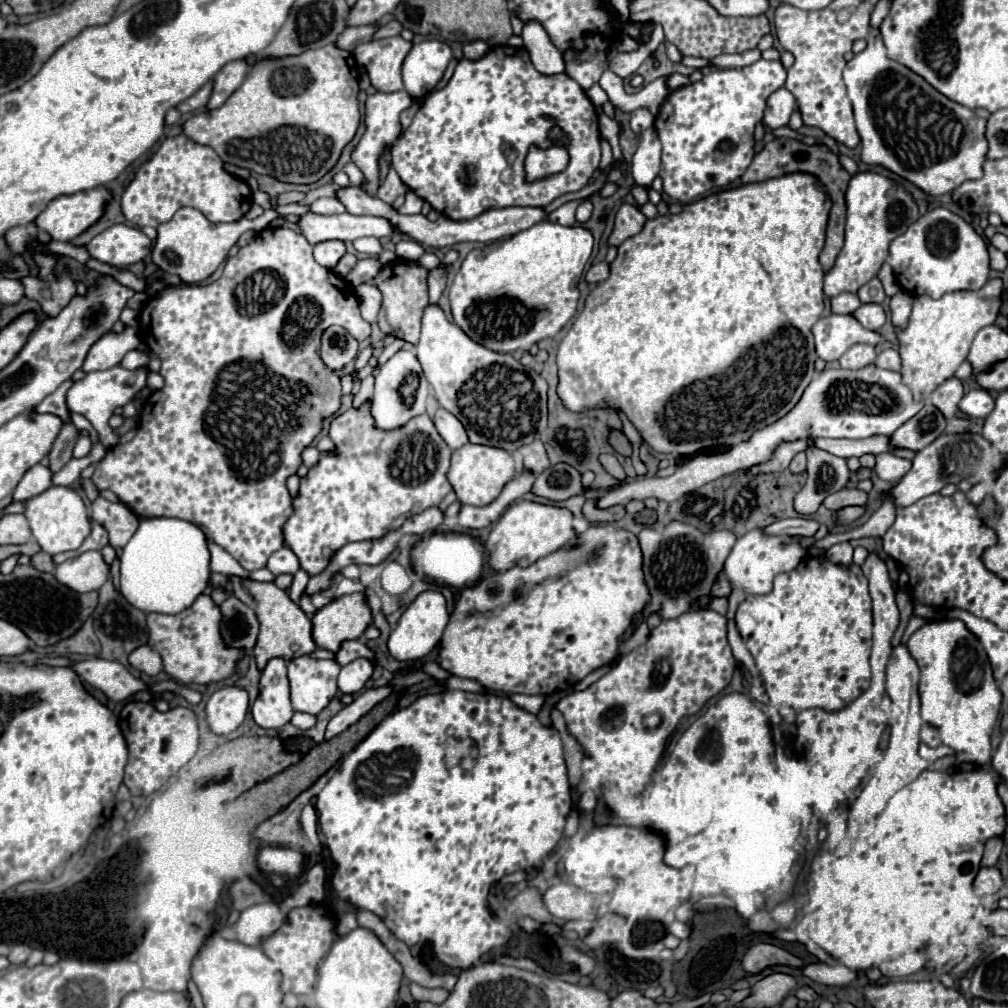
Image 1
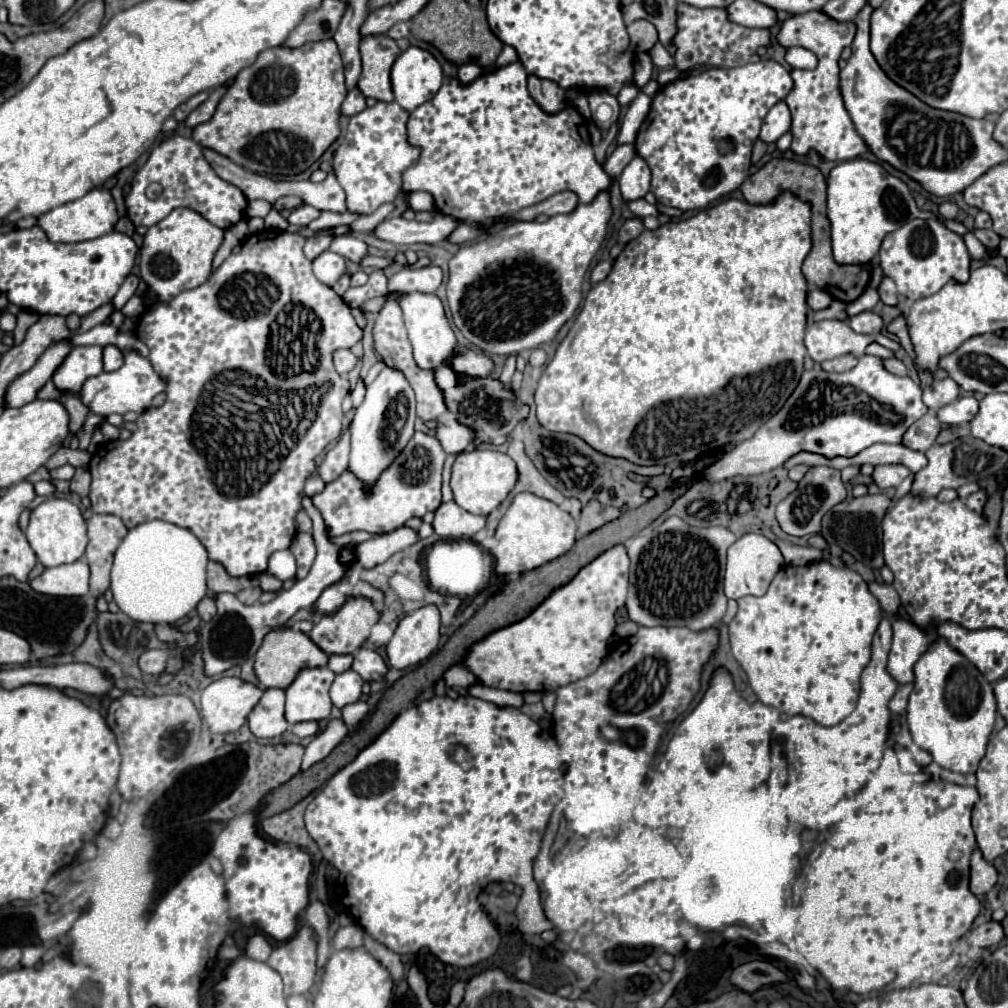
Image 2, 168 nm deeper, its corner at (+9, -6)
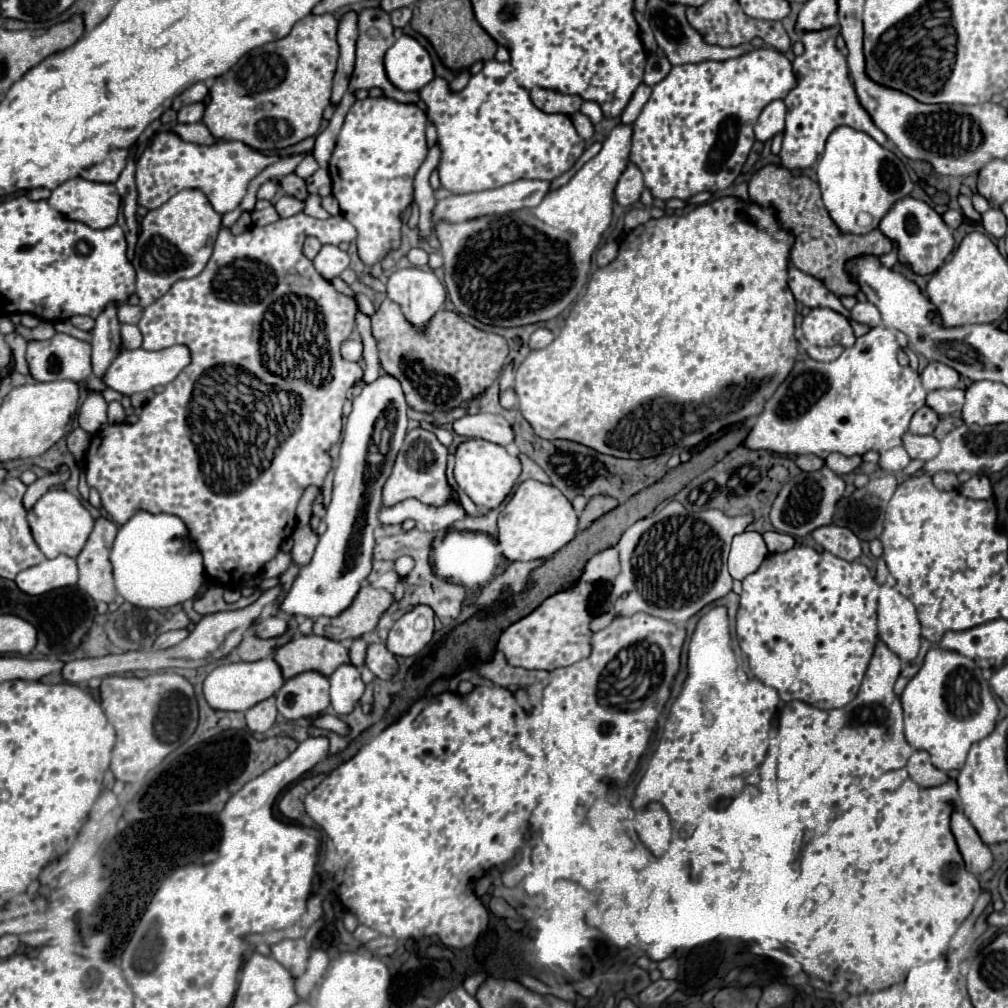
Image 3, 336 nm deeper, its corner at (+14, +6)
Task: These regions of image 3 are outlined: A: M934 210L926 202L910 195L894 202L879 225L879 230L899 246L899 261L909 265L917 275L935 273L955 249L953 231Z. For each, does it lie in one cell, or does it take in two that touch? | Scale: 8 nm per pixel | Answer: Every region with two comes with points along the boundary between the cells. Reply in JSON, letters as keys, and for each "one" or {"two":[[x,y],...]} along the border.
{"A":"one"}

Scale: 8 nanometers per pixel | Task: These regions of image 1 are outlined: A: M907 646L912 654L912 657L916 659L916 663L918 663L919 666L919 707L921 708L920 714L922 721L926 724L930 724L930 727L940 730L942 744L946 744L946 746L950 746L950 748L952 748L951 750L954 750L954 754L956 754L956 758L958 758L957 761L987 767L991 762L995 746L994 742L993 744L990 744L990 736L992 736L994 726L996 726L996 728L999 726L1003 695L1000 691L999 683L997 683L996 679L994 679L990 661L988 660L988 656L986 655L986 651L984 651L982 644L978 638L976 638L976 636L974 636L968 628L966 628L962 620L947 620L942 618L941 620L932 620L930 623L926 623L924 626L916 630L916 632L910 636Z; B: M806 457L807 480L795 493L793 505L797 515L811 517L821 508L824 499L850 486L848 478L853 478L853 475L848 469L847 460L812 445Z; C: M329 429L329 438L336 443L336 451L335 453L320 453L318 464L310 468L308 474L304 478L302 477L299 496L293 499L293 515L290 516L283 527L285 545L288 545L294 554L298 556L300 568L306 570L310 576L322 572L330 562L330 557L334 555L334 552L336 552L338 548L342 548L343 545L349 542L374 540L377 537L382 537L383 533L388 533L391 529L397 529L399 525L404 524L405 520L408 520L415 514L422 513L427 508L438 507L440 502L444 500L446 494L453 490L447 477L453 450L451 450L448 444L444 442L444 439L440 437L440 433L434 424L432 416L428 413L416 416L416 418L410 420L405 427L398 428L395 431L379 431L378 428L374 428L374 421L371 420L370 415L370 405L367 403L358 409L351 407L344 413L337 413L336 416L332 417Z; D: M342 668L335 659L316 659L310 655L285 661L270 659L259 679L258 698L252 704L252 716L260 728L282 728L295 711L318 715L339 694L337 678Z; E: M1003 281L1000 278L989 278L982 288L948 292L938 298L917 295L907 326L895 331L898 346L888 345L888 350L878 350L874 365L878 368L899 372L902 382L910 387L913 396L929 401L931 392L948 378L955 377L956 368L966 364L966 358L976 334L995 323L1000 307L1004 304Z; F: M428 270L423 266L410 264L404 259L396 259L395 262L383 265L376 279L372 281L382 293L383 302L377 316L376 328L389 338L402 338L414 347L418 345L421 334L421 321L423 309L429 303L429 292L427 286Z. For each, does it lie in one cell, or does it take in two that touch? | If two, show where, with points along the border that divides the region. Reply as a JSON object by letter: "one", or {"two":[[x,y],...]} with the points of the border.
{"A":"one","B":"one","C":"one","D":{"two":[[288,662],[286,664],[286,676],[289,684],[290,703],[295,710]]},"E":{"two":[[897,346],[901,361],[900,371]]},"F":"one"}

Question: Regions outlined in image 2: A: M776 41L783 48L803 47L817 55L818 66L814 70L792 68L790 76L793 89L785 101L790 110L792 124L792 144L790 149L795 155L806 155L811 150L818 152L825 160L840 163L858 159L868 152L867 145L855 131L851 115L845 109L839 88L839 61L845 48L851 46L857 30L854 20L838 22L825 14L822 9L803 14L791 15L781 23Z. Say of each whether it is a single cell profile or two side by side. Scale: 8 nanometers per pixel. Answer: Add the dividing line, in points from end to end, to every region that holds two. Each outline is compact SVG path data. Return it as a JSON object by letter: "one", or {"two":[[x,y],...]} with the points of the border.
{"A":"one"}

